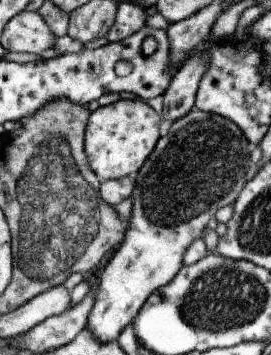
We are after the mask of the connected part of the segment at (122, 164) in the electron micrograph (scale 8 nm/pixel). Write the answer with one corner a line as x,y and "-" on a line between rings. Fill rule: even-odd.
118,99
115,103
98,107
87,118
83,134
83,151
90,170
100,182
134,175
152,152
160,138
160,117
139,99

